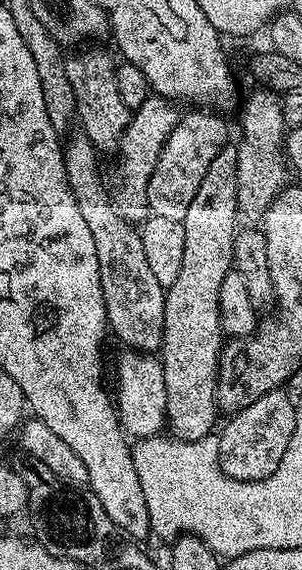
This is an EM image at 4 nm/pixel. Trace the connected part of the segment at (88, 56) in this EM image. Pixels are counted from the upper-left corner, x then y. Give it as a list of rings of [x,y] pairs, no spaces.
[[[82,47],[65,58],[68,81],[75,96],[76,121],[99,154],[113,154],[130,122],[131,109],[116,88],[116,61],[98,47]]]

